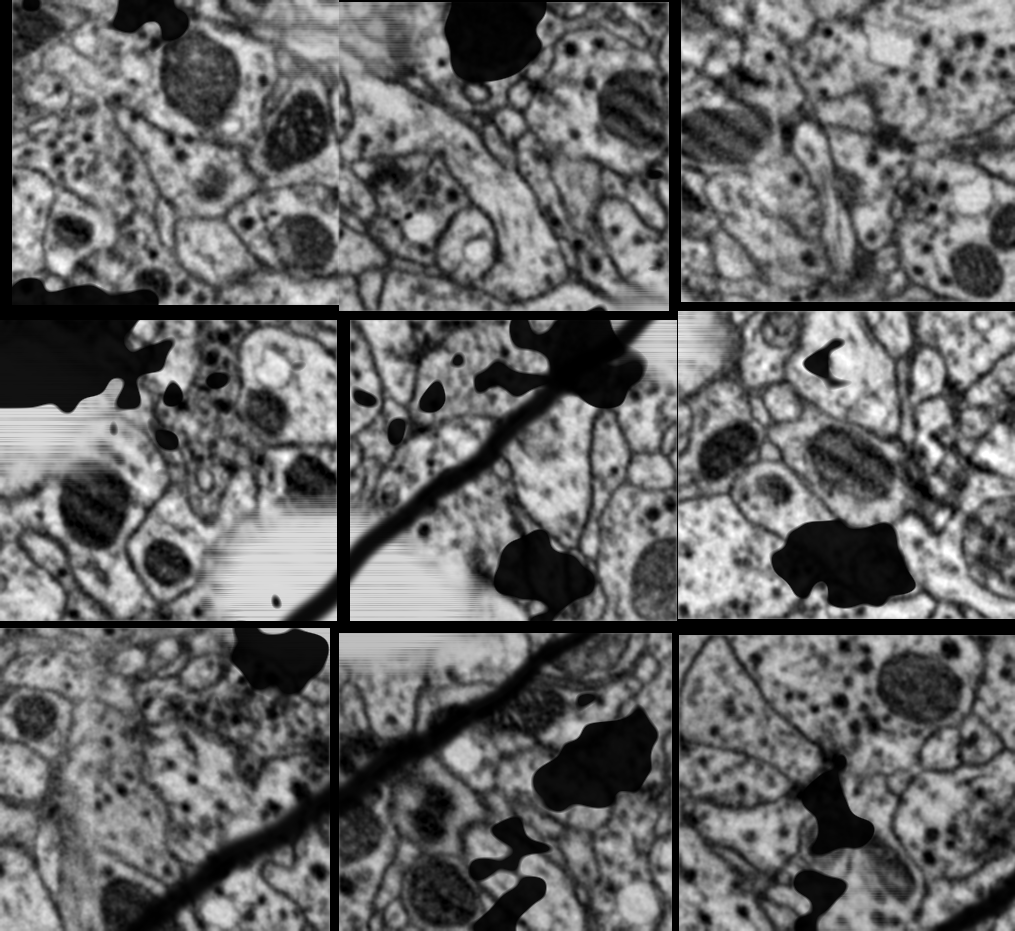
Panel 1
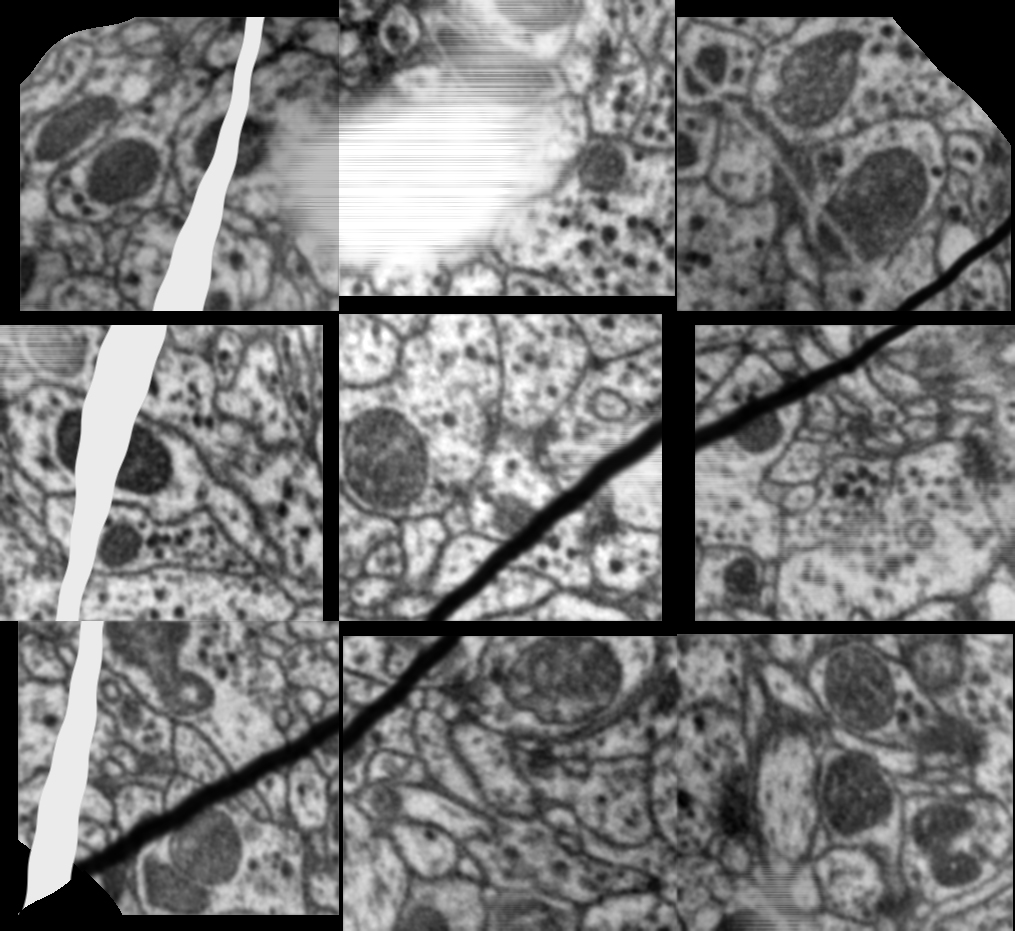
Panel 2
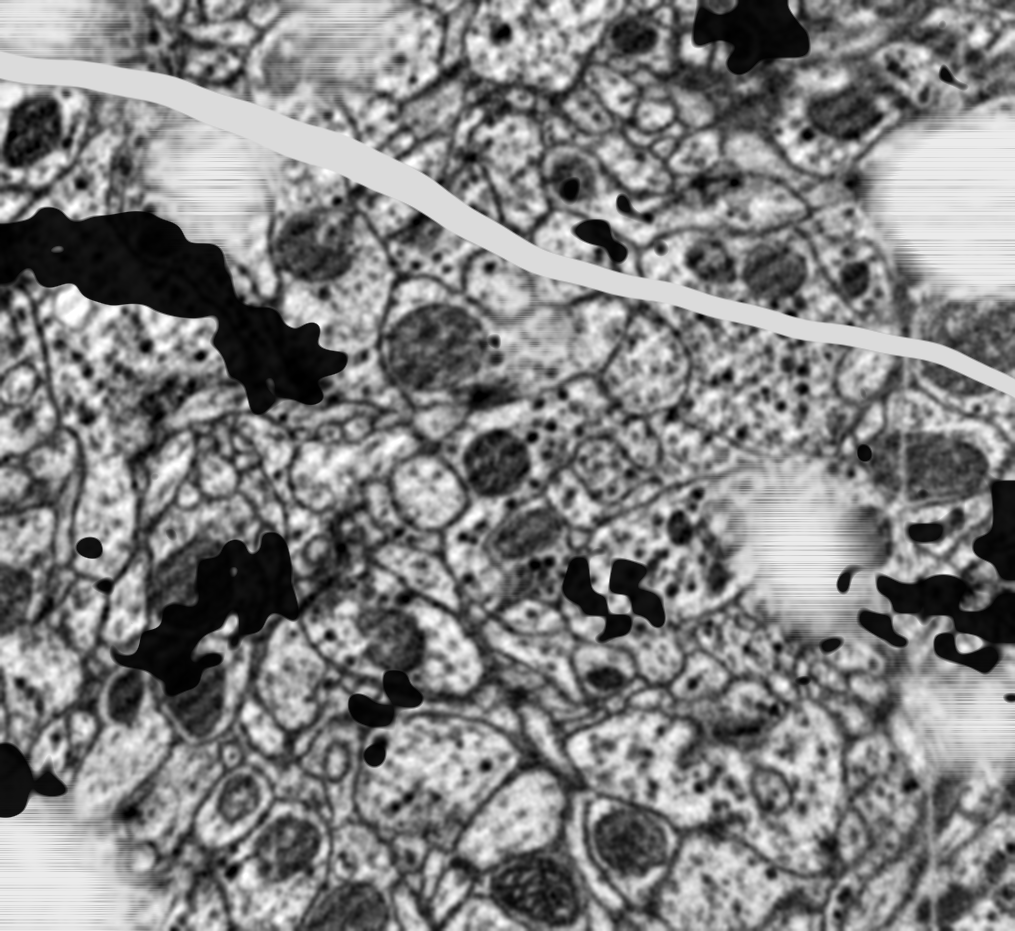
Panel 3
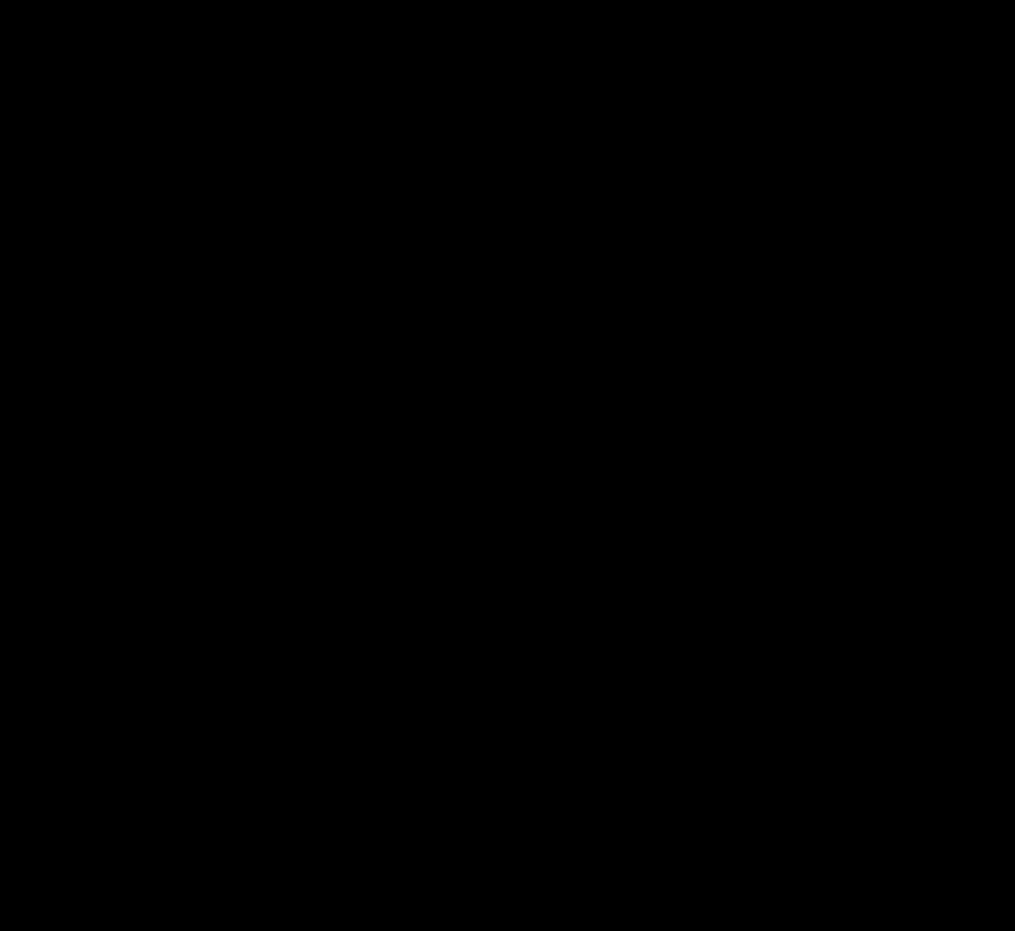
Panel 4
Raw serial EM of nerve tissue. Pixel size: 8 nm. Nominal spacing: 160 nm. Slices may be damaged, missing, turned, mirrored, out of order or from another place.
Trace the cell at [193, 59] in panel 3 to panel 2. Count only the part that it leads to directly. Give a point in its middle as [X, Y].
[18, 376]

